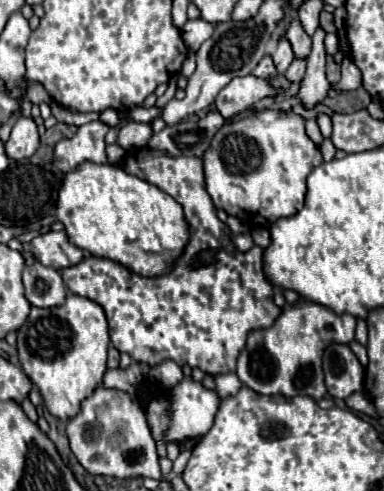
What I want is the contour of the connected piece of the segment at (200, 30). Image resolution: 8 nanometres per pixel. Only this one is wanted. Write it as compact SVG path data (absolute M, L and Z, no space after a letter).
M188 19L186 25L182 27L182 39L190 51L198 51L200 45L212 37L212 31L214 27L204 19L196 19L196 21Z

